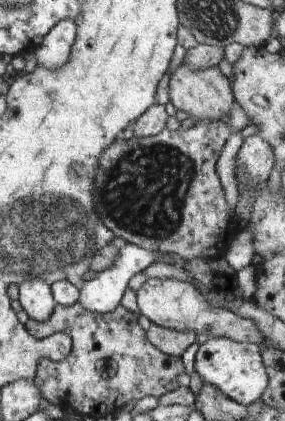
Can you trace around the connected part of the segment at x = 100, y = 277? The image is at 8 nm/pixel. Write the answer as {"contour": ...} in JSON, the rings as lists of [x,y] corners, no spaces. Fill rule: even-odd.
{"contour":[[[128,243],[120,250],[119,259],[113,263],[113,267],[109,267],[107,271],[98,272],[91,281],[79,287],[78,302],[85,309],[99,315],[112,312],[123,299],[131,277],[163,259],[165,257],[158,251],[149,251]]]}

